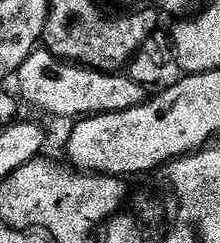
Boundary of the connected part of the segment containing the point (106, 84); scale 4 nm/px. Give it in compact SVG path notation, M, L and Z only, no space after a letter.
M46 47L36 48L28 55L18 69L18 79L18 96L26 104L28 101L33 108L40 109L41 112L48 113L51 117L82 119L96 113L125 111L129 107L137 107L149 96L148 86L133 83L133 79L123 73L102 73L86 69L83 65L61 61Z

